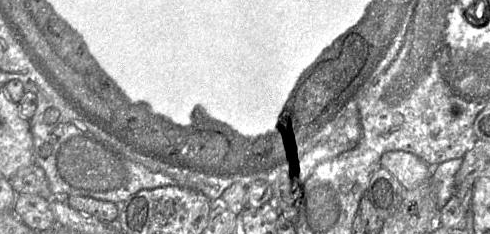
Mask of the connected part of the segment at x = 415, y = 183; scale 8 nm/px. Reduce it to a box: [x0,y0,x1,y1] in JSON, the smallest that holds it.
[380,152,432,190]

